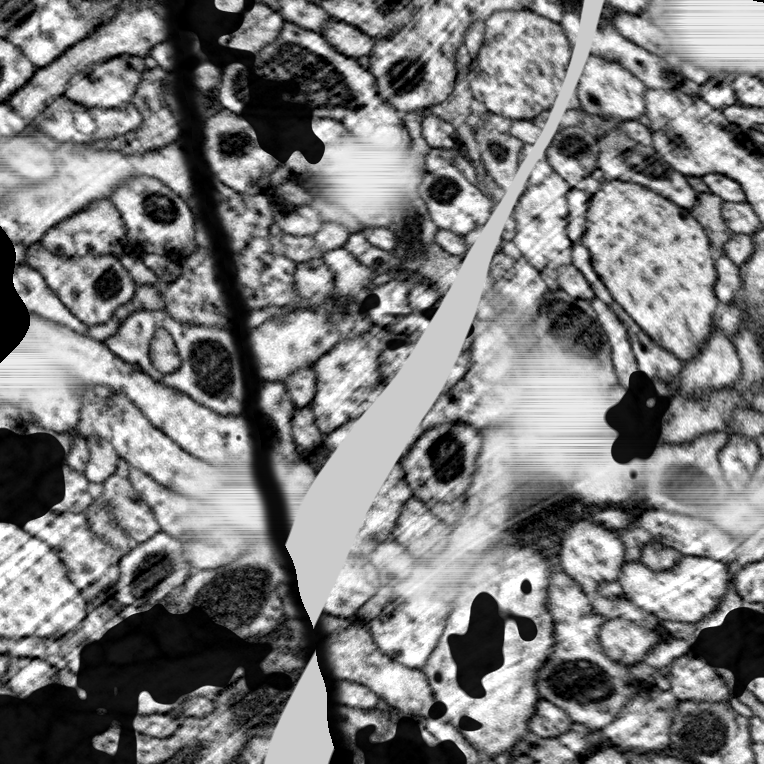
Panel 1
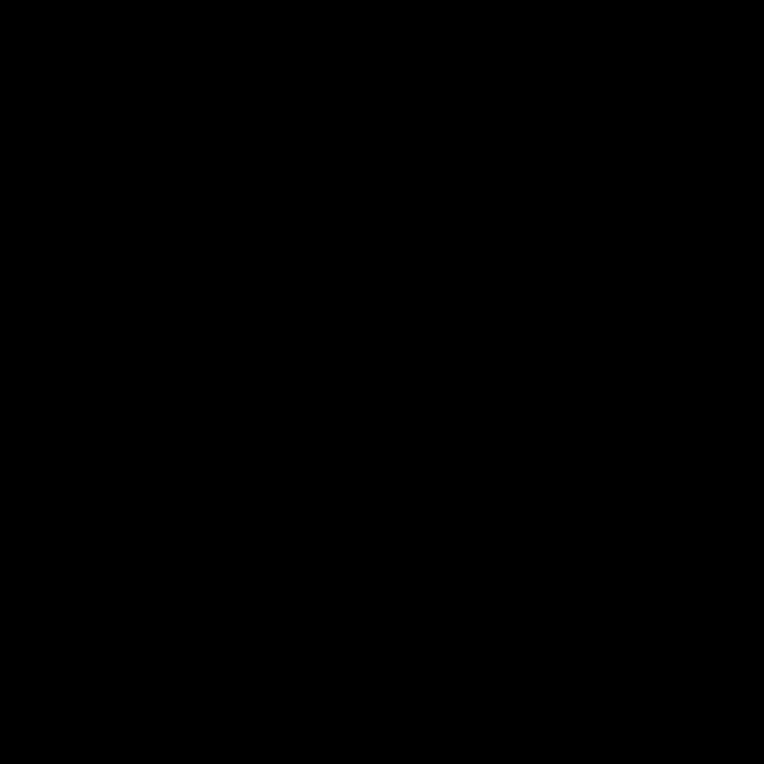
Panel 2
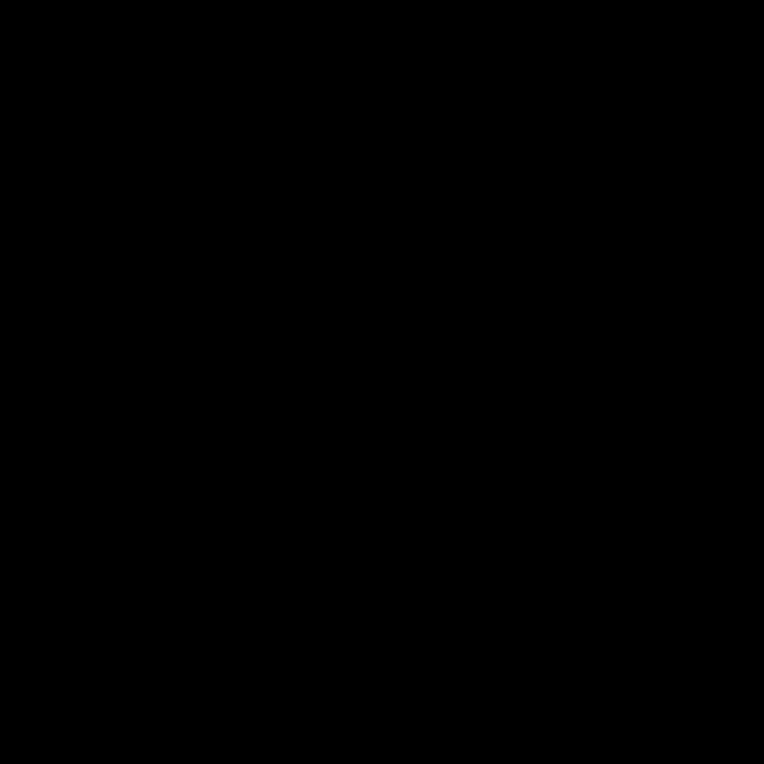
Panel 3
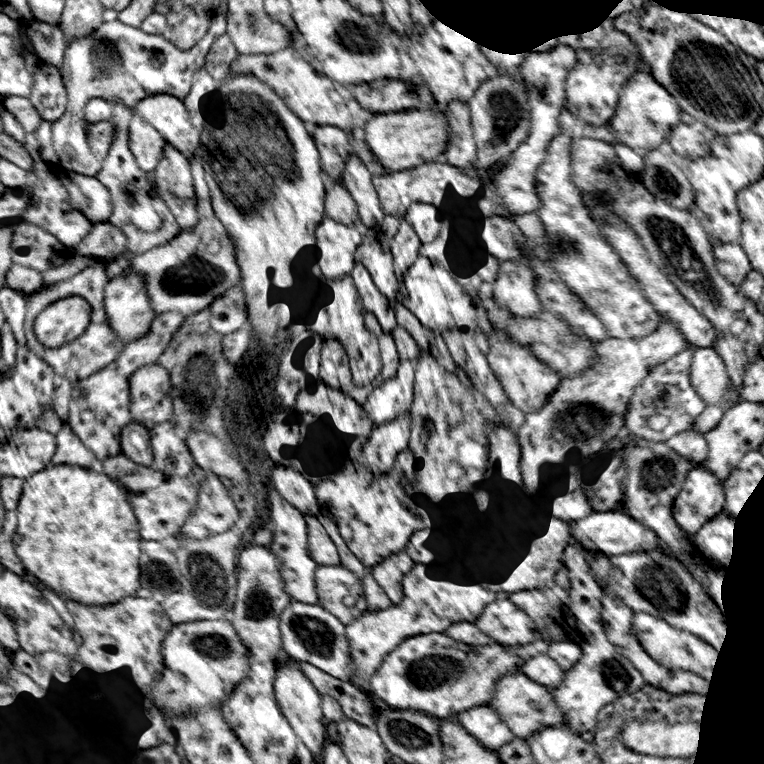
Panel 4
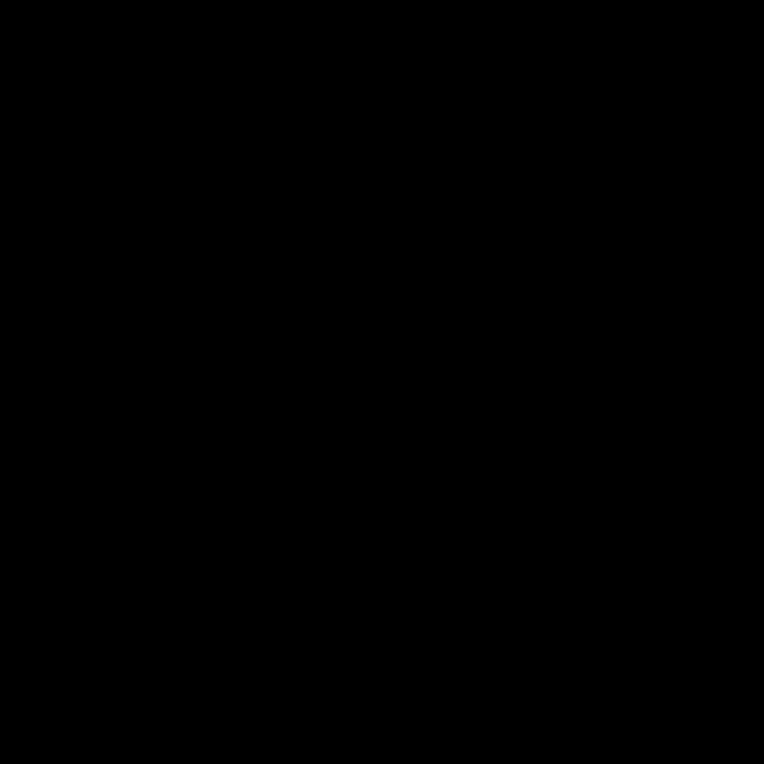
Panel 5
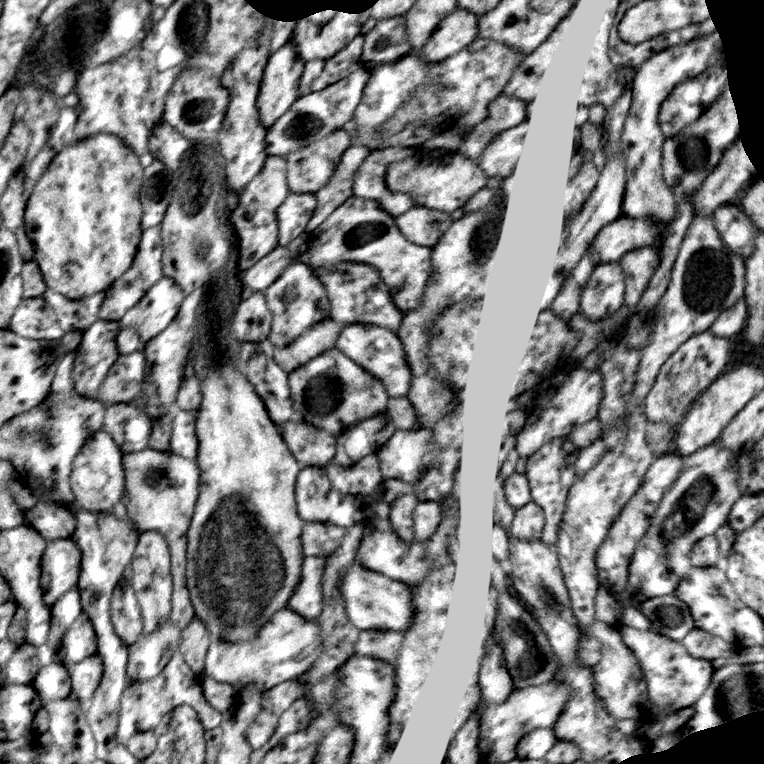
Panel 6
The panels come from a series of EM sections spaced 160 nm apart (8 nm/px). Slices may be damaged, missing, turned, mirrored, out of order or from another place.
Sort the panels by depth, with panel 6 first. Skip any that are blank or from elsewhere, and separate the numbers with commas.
6, 4, 1

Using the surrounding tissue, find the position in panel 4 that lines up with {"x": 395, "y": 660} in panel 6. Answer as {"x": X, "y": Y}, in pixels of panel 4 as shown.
{"x": 397, "y": 92}

